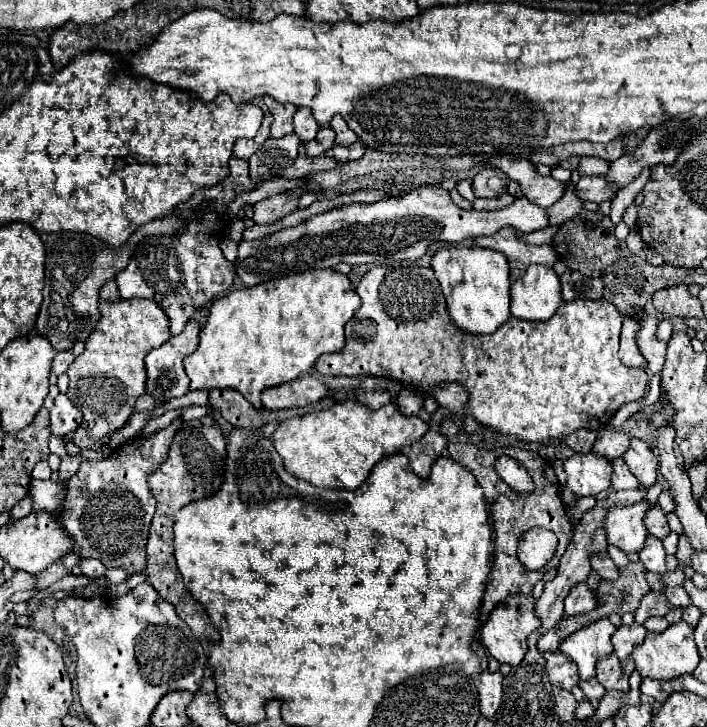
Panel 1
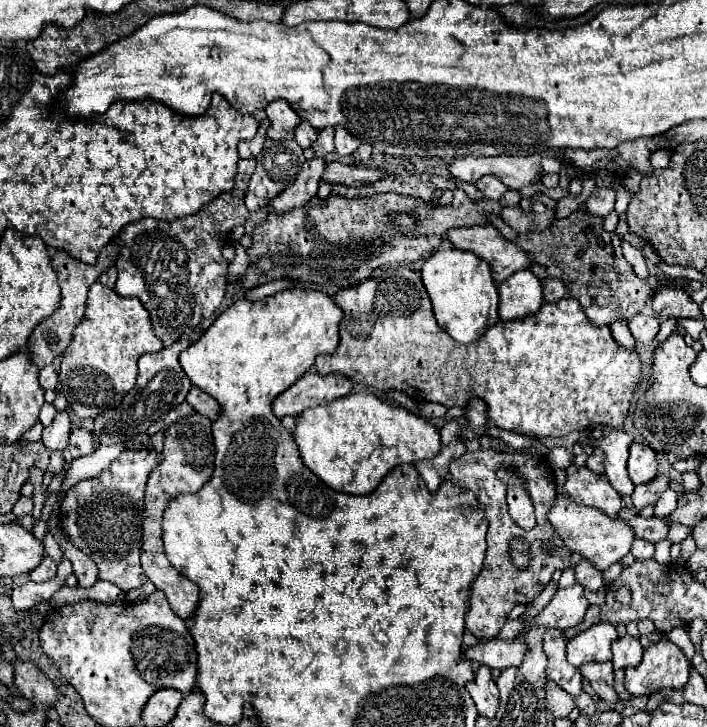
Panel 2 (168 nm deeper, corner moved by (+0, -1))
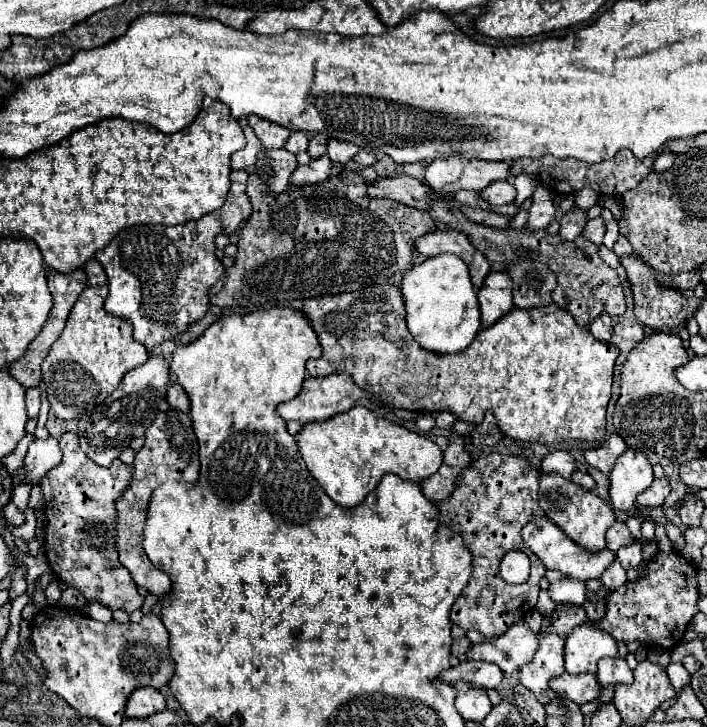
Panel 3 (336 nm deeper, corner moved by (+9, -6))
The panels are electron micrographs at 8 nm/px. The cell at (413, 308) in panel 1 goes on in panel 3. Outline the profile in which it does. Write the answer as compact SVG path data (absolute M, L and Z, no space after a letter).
M395 284L369 286L335 296L317 296L305 302L303 312L311 318L323 348L323 356L307 364L309 376L345 372L359 388L377 394L389 406L411 412L447 410L455 418L471 424L479 424L485 410L491 410L501 434L513 440L553 444L571 438L595 442L605 436L613 368L621 352L613 344L597 340L587 328L579 328L573 316L557 304L531 310L513 308L493 326L481 330L469 348L457 354L437 354L415 342L407 330L403 294Z

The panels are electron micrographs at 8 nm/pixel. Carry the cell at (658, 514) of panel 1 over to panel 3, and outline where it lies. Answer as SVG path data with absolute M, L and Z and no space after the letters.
M617 520L609 530L607 530L607 548L611 552L617 552L621 546L627 546L627 544L633 544L637 542L633 538L633 534L629 532L629 528L625 526L623 520Z

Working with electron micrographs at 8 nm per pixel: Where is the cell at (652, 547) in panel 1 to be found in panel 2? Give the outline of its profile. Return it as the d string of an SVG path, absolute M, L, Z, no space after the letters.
M634 539L630 553L636 559L652 559L654 557L654 545L648 543L648 541L644 541L644 539Z

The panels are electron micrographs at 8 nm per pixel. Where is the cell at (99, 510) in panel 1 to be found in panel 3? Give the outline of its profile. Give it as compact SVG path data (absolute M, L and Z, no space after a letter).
M65 432L59 438L63 450L63 460L55 466L41 482L45 494L45 516L47 516L47 536L45 554L51 570L67 586L79 588L87 600L99 598L111 610L125 608L133 612L141 608L143 596L139 596L137 586L127 568L119 562L117 542L117 500L125 492L127 484L133 480L133 466L123 464L119 458L111 466L97 466L79 446L79 436Z

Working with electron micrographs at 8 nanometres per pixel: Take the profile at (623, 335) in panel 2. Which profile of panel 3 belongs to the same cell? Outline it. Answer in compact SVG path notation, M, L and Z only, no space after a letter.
M599 316L599 320L593 320L589 332L601 342L611 342L611 332L613 332L611 316Z

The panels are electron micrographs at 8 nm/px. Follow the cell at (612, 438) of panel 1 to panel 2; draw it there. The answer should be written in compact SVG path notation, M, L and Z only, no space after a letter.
M594 449L594 453L588 457L588 461L586 461L586 467L590 469L590 471L594 471L594 473L600 473L600 475L604 475L604 465L602 465L602 459L604 459L604 453L600 451L600 449Z

